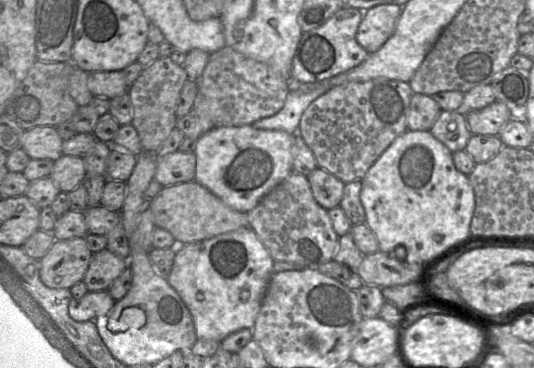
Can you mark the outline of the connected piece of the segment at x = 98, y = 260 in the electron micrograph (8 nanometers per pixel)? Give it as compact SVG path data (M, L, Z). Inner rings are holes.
M105 248L93 253L83 282L88 291L108 291L114 280L128 267L128 261Z

